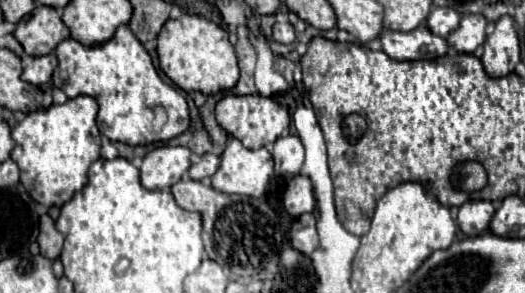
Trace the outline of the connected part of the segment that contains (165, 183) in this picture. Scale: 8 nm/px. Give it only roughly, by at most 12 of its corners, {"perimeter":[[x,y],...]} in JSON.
{"perimeter":[[157,146],[141,164],[141,184],[169,188],[191,166],[191,150]]}

